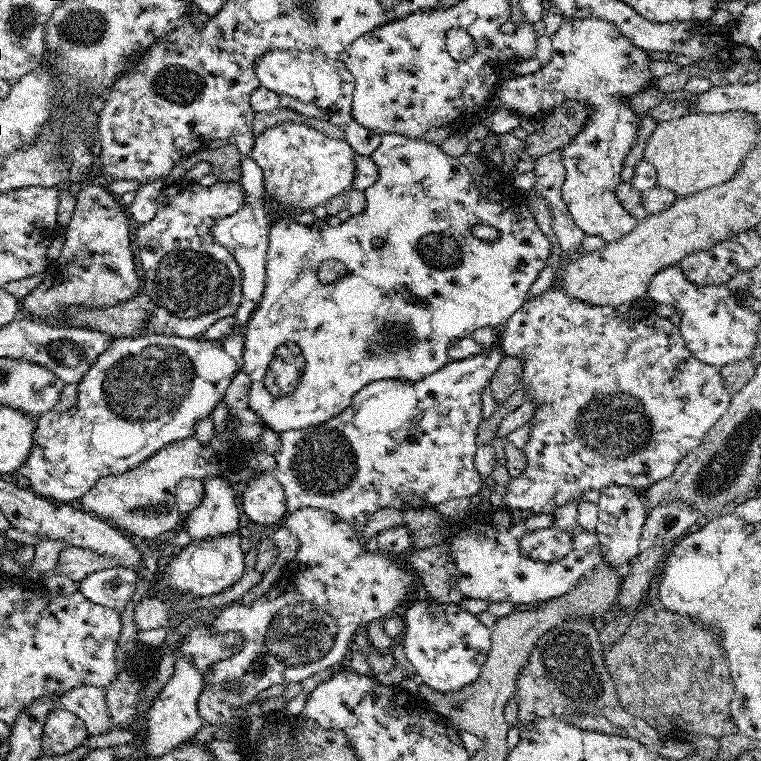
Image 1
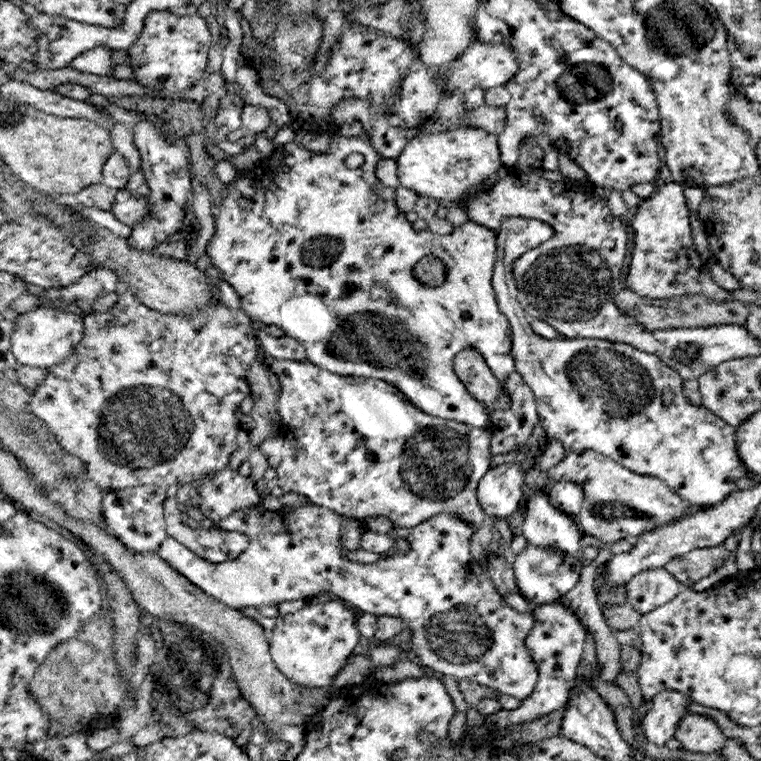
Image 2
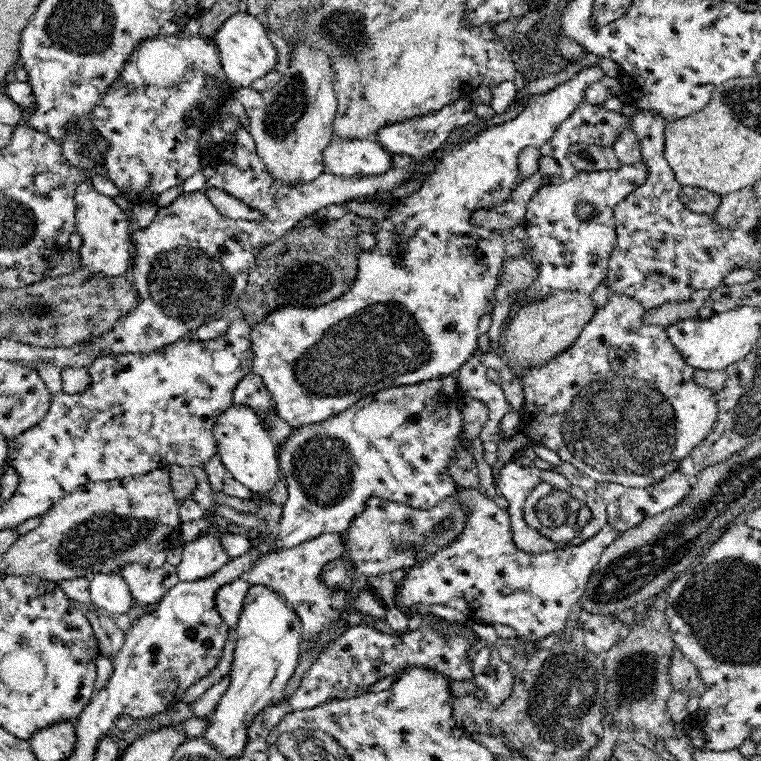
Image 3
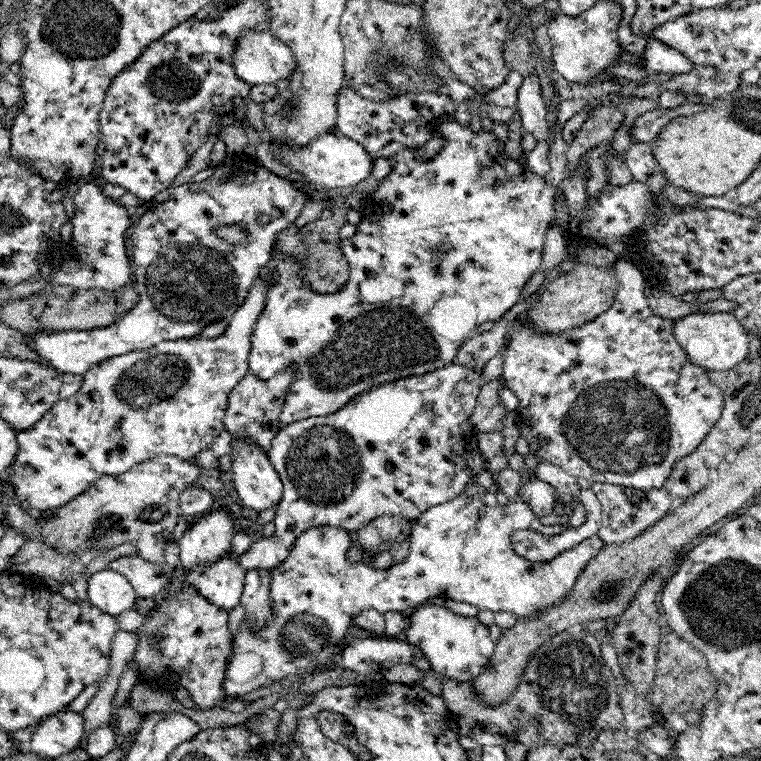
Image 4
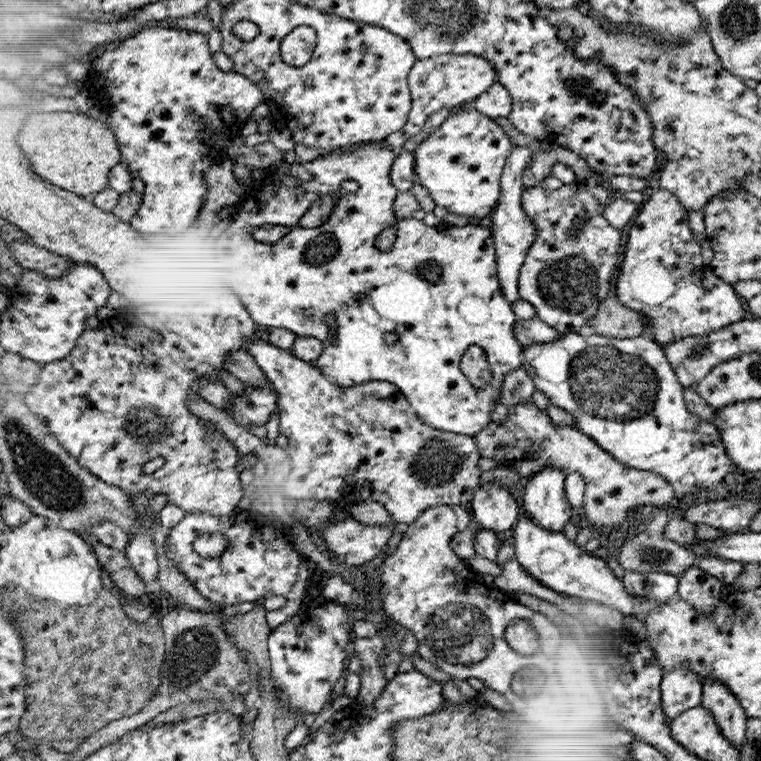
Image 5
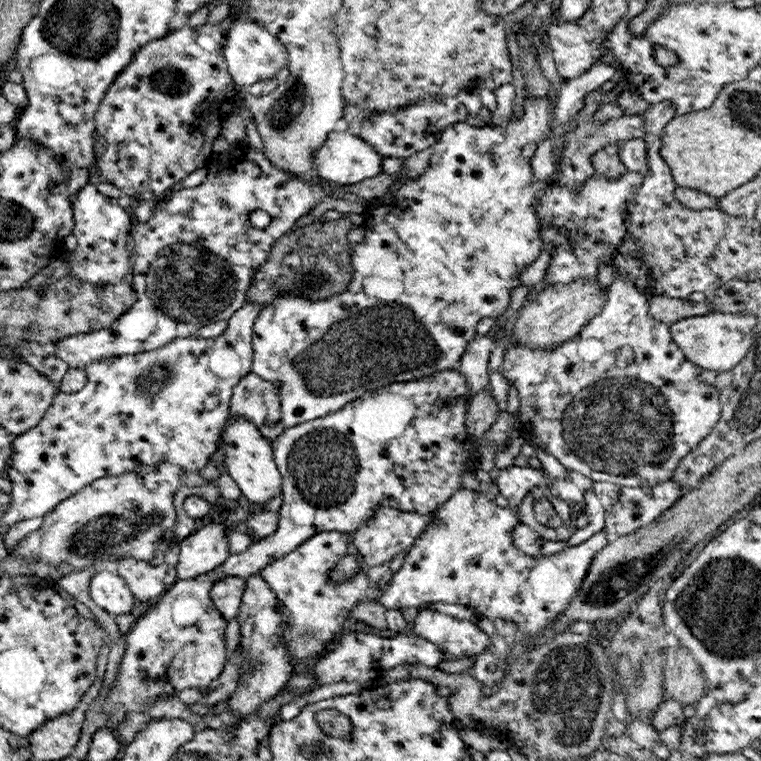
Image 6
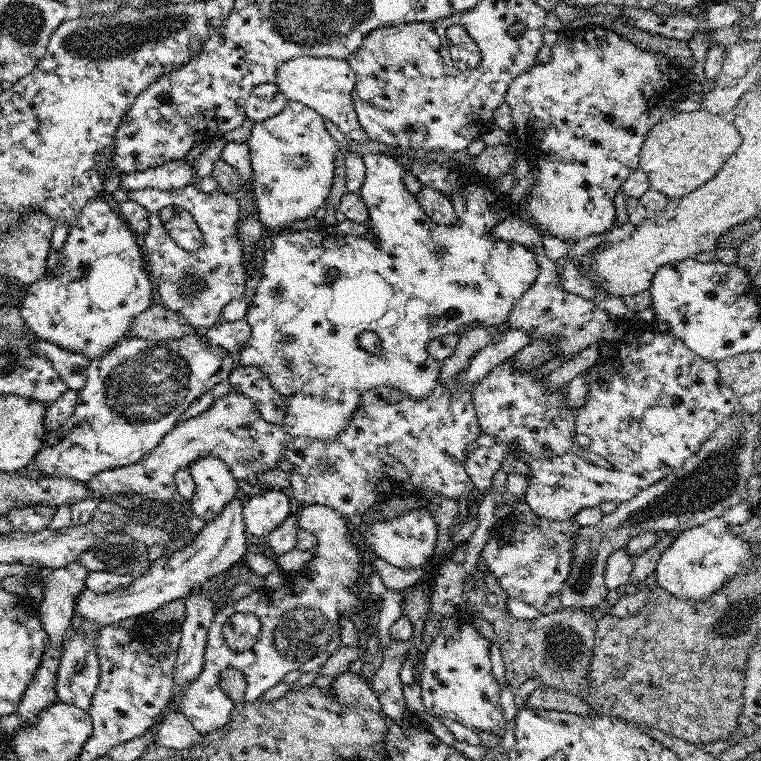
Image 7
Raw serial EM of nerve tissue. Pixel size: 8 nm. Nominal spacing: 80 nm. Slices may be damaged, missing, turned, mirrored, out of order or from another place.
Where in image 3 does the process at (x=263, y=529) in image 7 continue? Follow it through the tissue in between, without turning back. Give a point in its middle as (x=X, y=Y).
(x=241, y=443)

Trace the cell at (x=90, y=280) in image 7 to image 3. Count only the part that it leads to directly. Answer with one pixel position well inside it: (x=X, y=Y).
(x=103, y=228)

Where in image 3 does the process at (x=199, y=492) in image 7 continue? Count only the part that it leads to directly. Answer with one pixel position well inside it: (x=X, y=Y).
(x=205, y=556)

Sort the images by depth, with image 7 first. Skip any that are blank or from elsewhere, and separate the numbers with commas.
7, 5, 1, 2, 4, 6, 3

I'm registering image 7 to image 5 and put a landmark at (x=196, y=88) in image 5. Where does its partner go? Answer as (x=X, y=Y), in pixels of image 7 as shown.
(x=564, y=88)

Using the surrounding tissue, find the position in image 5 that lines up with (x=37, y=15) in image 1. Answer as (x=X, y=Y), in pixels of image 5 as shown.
(x=723, y=15)

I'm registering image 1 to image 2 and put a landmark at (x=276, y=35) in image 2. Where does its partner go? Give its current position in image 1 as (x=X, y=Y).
(x=484, y=35)

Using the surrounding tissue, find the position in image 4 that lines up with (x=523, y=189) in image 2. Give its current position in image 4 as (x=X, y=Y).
(x=237, y=189)

